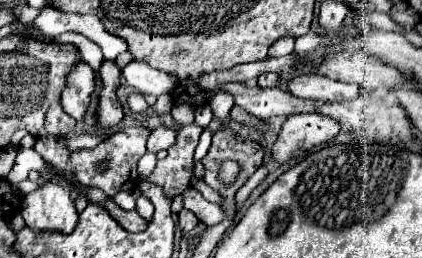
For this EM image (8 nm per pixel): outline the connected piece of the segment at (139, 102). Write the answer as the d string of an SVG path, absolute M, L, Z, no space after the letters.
M132 93L132 95L128 95L128 107L130 107L132 111L136 111L136 113L142 113L142 111L148 109L146 99L144 99L140 93Z

